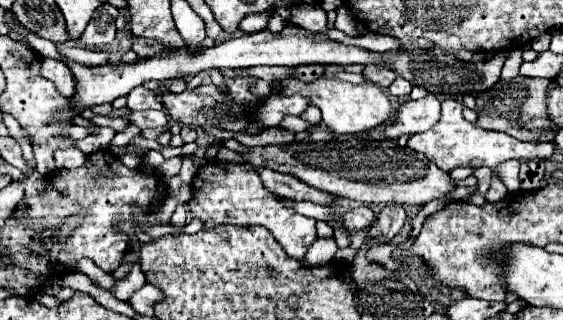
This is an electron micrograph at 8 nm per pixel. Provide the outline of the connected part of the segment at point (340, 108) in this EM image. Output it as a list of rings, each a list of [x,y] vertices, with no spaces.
[[[317,78],[311,84],[305,84],[299,80],[285,80],[281,82],[281,88],[283,88],[283,94],[287,96],[291,94],[307,96],[311,104],[323,112],[323,124],[335,134],[361,134],[361,132],[373,130],[383,122],[387,122],[393,114],[393,106],[387,94],[373,82],[353,86],[349,82],[335,80],[335,78]]]

